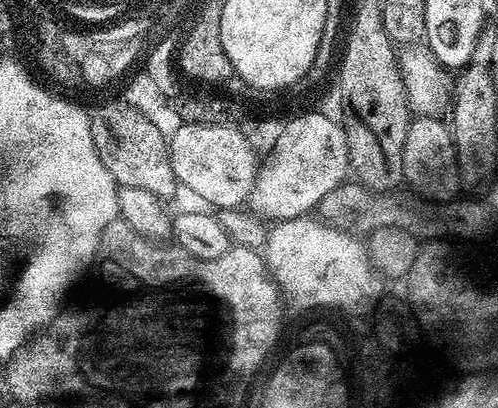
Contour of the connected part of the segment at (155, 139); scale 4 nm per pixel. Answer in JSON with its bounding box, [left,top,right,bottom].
[92,105,176,197]

